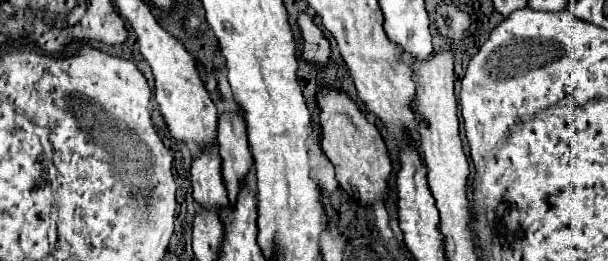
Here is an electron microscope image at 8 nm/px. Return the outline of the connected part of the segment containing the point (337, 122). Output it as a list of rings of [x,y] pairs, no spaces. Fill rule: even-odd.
[[[321,87],[317,91],[317,107],[321,121],[321,147],[335,167],[335,177],[341,189],[345,189],[363,207],[371,205],[379,197],[383,199],[387,195],[387,179],[393,167],[377,127],[365,117],[365,113],[347,93],[335,87]]]

